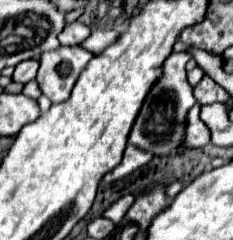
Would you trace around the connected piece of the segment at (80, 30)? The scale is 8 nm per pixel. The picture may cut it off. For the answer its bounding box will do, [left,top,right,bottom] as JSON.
[59,21,91,45]

